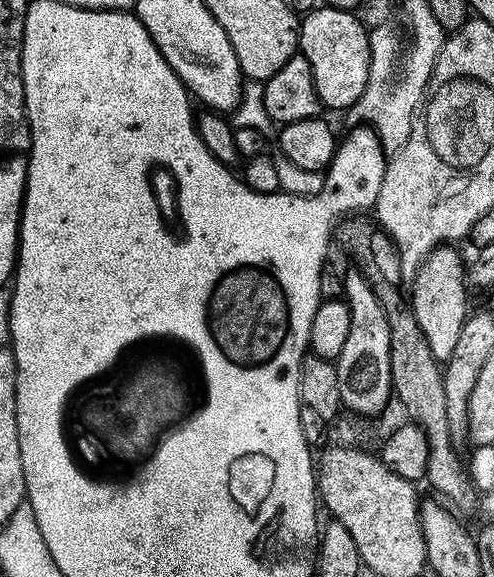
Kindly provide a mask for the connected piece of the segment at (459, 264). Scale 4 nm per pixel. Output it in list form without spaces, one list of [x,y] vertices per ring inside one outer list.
[[[453,244],[437,246],[425,257],[423,264],[417,270],[417,275],[411,280],[413,286],[413,298],[411,294],[411,309],[419,328],[423,328],[423,336],[427,338],[427,345],[438,360],[447,360],[455,352],[455,344],[459,341],[459,332],[463,332],[463,324],[471,313],[469,298],[465,295],[467,283],[465,271],[467,269],[466,259],[461,259],[458,247]]]

